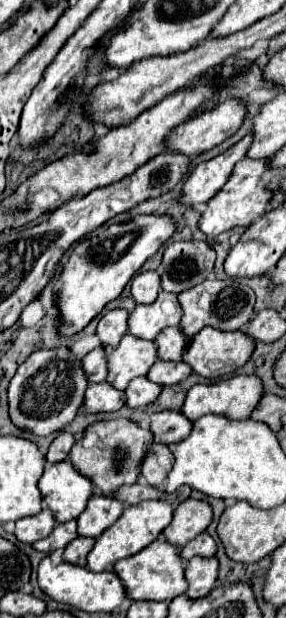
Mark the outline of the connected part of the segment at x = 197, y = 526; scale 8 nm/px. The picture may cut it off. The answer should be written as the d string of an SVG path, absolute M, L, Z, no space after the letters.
M188 498L174 510L172 522L164 528L164 538L174 546L184 546L212 522L212 506L206 500Z

